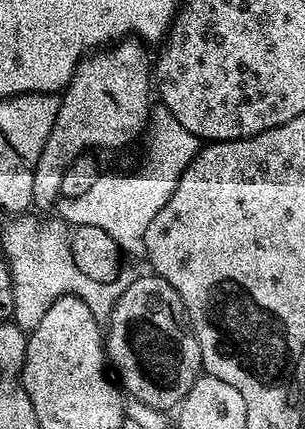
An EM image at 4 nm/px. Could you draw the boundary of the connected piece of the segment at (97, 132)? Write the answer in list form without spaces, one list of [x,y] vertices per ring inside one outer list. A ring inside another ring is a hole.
[[[119,40],[110,48],[91,52],[78,63],[69,85],[61,94],[56,123],[52,125],[52,132],[48,135],[48,141],[44,143],[44,150],[33,164],[33,208],[37,212],[53,210],[60,197],[62,177],[77,157],[93,150],[92,147],[108,149],[124,147],[143,134],[152,105],[150,100],[150,95],[152,99],[152,65],[144,50],[146,50],[145,46],[139,40]]]

